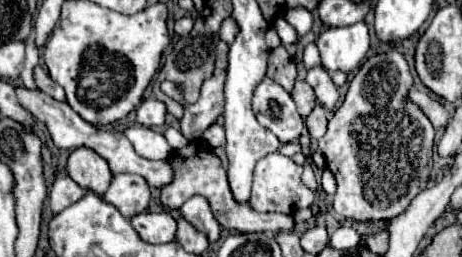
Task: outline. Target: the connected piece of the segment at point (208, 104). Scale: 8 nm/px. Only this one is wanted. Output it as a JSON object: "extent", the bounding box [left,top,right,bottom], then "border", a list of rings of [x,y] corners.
{"extent":[180,70,226,140],"border":[[[216,70],[212,74],[212,78],[208,78],[202,84],[198,102],[184,106],[184,116],[182,116],[180,124],[182,124],[182,134],[188,140],[200,138],[202,132],[210,124],[214,124],[218,120],[218,116],[222,114],[222,110],[224,110],[224,92],[222,92],[224,78],[226,78],[226,74],[222,70],[220,72]]]}

